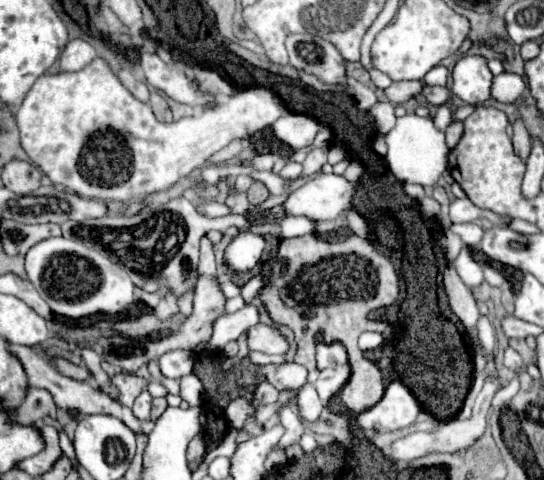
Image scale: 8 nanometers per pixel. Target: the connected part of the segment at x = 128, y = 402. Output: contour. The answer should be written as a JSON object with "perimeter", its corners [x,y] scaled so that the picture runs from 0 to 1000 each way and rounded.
{"perimeter":[[[224,775],[224,779],[210,783],[206,796],[210,796],[210,804],[221,817],[221,838],[228,846],[235,846],[235,850],[246,842],[246,833],[254,829],[254,821],[265,817],[268,804],[272,804],[268,788],[250,783],[250,779],[235,779],[235,775]]]}

